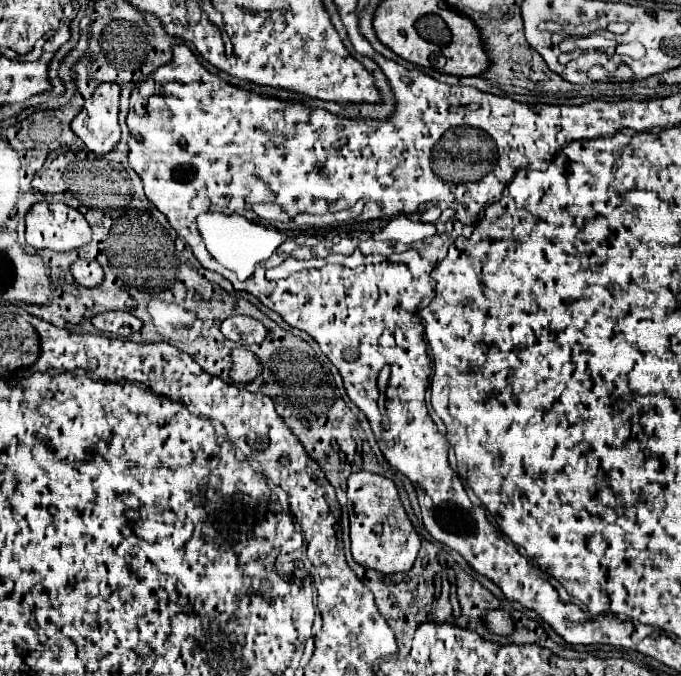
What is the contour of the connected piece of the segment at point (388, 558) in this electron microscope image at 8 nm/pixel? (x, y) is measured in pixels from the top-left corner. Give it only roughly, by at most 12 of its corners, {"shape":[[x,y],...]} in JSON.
{"shape":[[349,476],[351,554],[385,576],[411,570],[421,540],[395,484]]}

